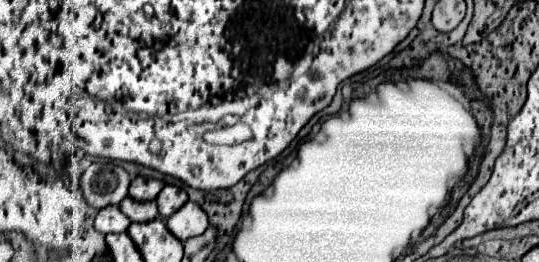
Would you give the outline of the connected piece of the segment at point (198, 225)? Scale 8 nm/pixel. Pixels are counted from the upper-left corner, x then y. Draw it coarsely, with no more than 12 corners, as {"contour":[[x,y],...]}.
{"contour":[[187,202],[165,226],[181,242],[201,236],[209,218]]}

